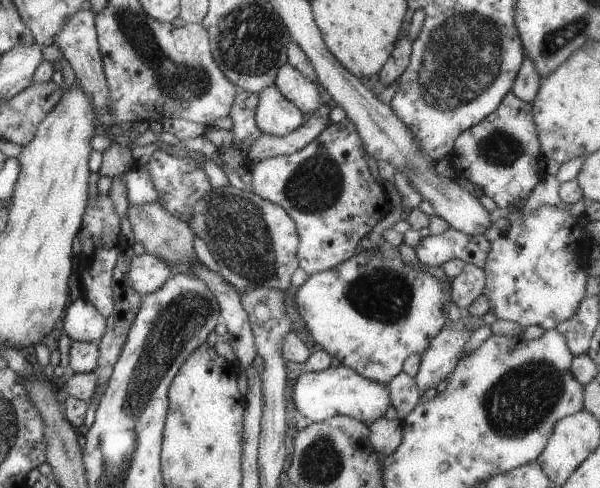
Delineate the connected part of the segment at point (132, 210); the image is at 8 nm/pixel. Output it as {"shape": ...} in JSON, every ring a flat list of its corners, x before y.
{"shape":[[158,202,145,203,142,205,130,205,128,208,128,219,132,225,132,232,136,243,144,246,145,253,157,257,160,261,165,261,179,272,192,272,191,265,200,263,194,250,194,238,196,234,190,228,188,222,179,220,171,216]]}

